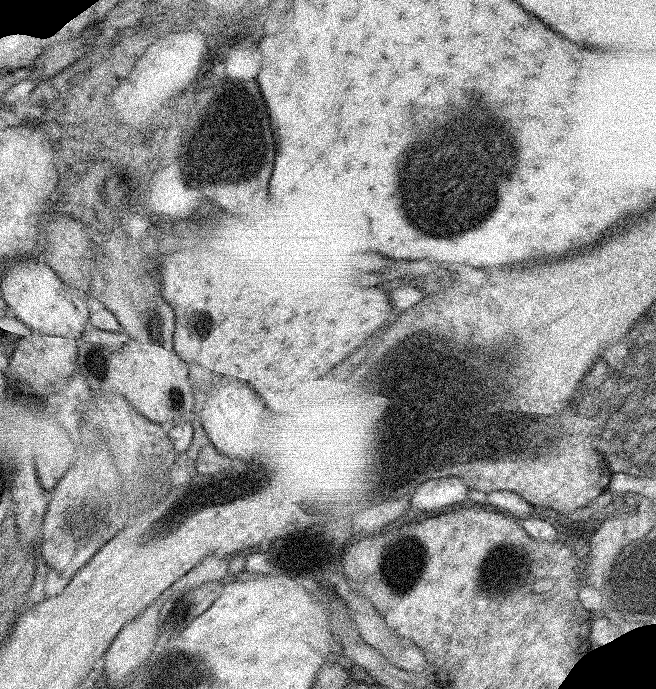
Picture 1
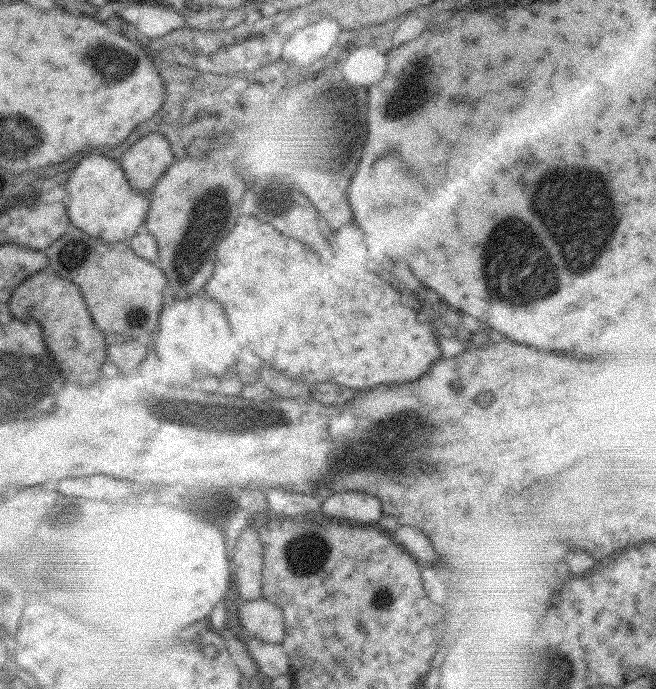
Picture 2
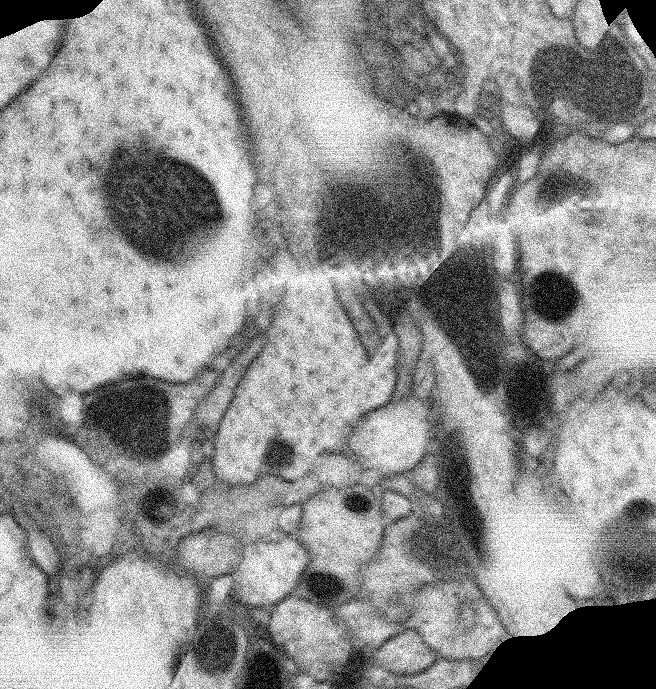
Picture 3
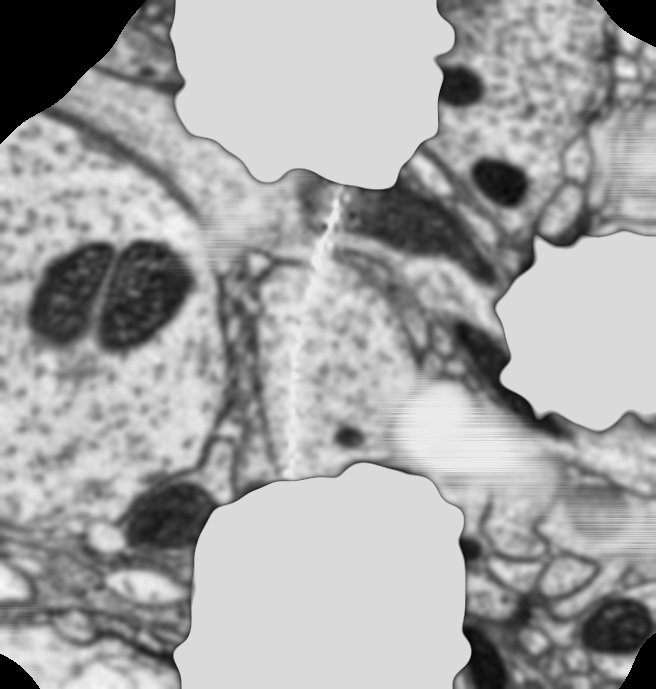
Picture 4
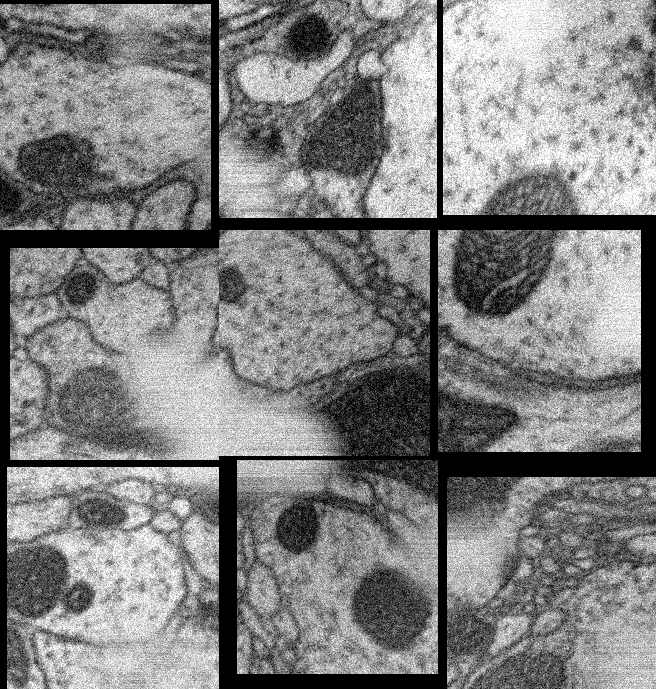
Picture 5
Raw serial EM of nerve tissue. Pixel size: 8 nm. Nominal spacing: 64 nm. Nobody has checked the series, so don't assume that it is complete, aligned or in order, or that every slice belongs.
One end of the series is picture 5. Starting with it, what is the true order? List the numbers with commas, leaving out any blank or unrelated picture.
5, 3, 1, 4, 2

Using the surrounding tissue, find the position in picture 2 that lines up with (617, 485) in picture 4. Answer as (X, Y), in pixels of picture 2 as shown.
(11, 419)

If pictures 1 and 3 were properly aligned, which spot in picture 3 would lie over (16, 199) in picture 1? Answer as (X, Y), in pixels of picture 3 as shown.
(152, 600)

